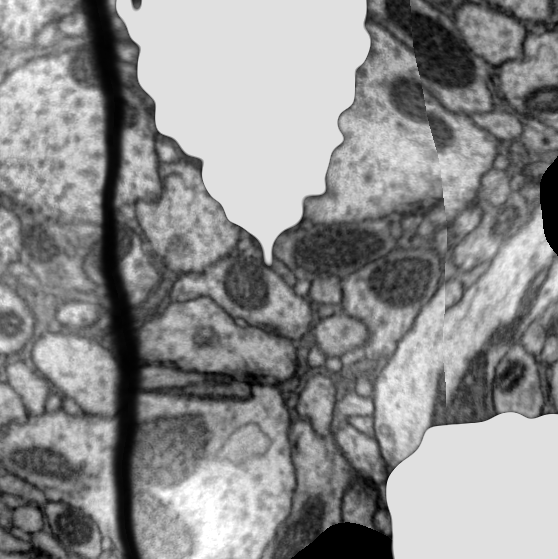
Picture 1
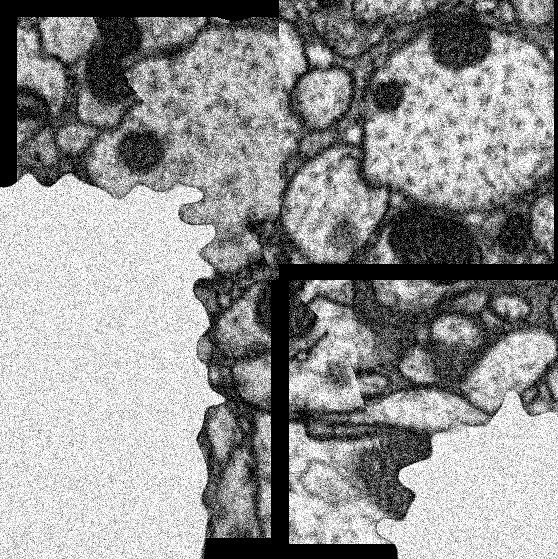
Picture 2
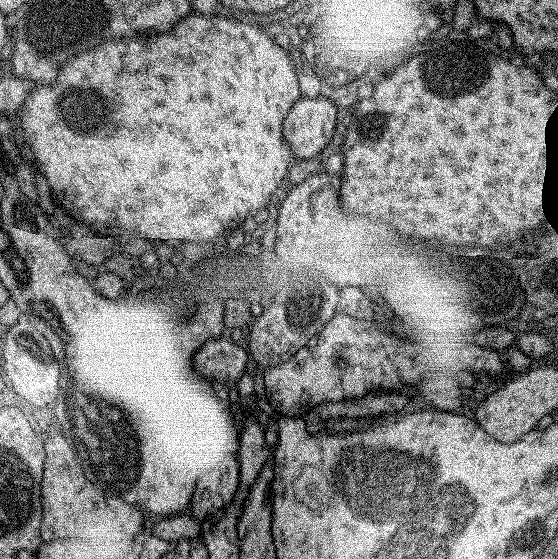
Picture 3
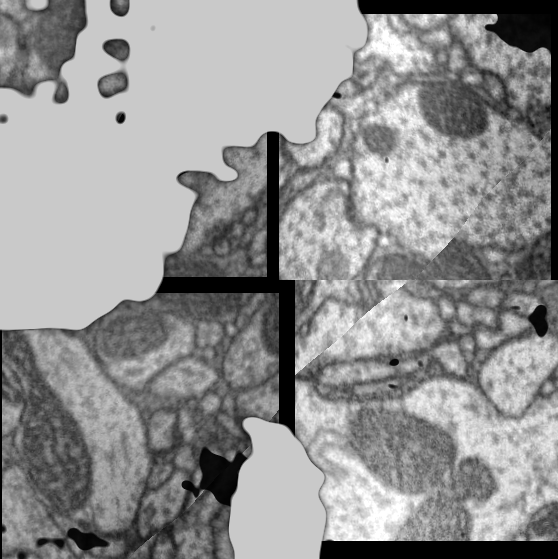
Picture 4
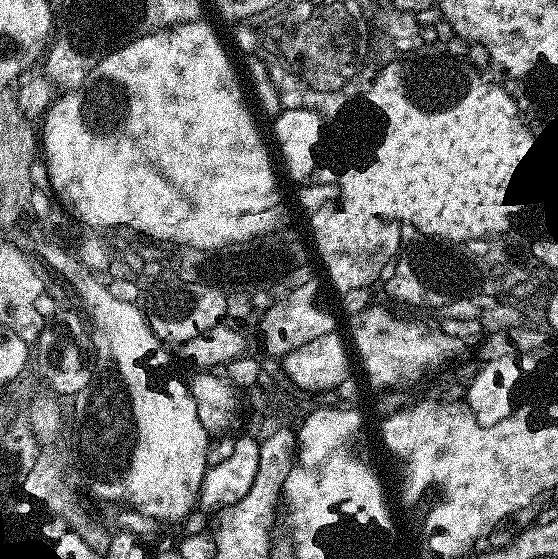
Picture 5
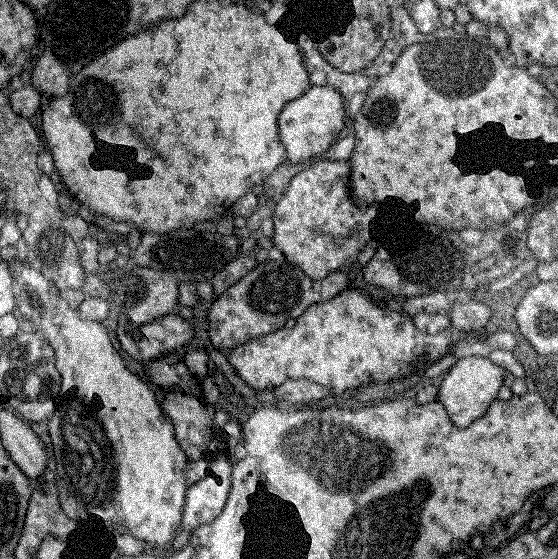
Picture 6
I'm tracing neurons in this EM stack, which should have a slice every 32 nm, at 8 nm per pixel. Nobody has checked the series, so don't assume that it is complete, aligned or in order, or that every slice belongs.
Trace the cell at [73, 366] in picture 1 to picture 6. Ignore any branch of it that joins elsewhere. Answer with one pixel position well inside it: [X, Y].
[474, 383]

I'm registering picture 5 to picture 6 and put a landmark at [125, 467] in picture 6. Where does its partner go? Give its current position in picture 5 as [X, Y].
[142, 445]

